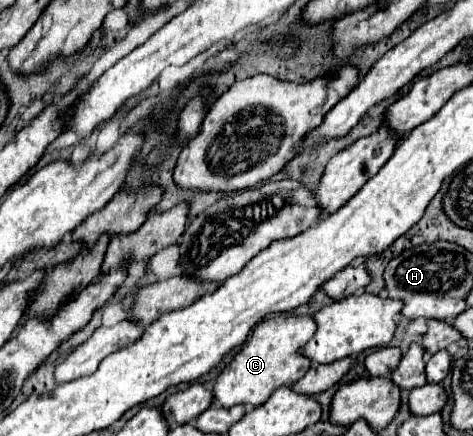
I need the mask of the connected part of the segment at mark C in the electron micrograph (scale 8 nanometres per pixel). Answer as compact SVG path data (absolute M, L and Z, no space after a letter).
M273 316L259 322L247 344L217 376L213 384L213 402L223 408L237 404L261 406L277 388L297 382L311 366L311 362L299 354L299 346L303 346L313 332L315 320L311 316Z

